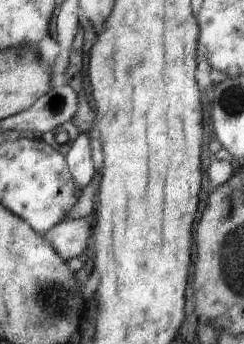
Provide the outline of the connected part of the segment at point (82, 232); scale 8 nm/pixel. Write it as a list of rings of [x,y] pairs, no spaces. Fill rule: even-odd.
[[[74,218],[60,221],[42,236],[68,262],[73,257],[83,257],[88,252],[86,249],[90,247],[88,237],[91,233],[91,225],[85,218]]]

